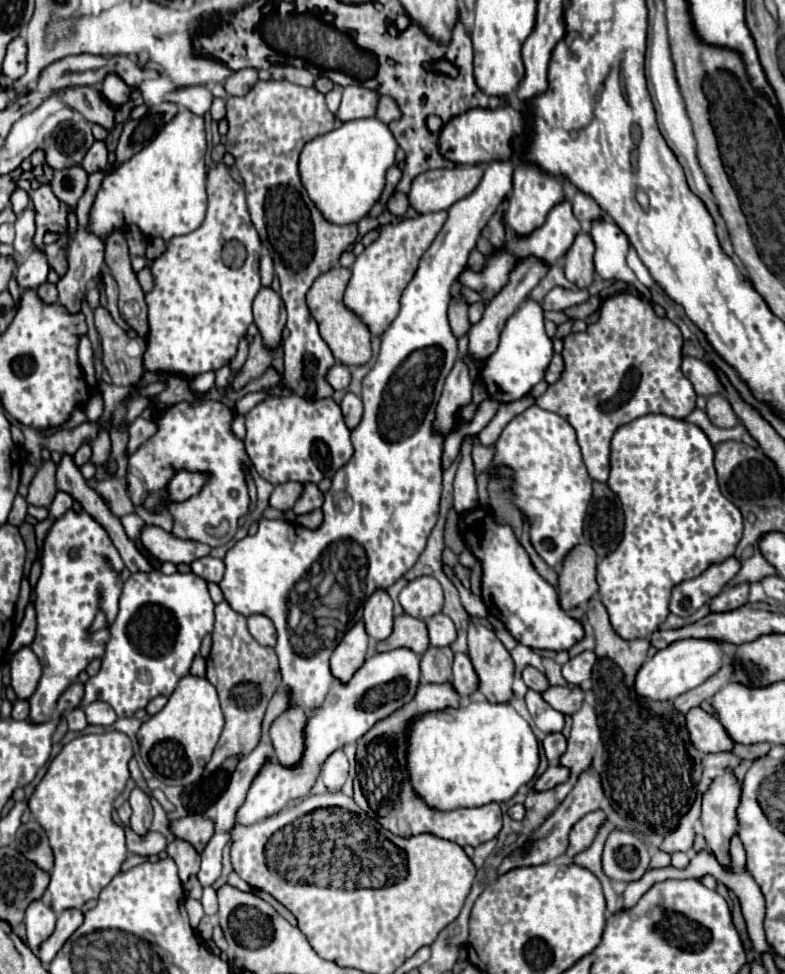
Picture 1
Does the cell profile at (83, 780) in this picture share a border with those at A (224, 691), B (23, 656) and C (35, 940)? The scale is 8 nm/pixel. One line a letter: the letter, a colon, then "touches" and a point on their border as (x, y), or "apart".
A: apart
B: apart
C: touches (51, 909)

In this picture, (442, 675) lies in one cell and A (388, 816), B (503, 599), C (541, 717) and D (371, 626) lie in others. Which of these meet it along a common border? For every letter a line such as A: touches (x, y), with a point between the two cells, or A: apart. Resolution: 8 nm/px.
A: touches (435, 682)
B: apart
C: apart
D: apart

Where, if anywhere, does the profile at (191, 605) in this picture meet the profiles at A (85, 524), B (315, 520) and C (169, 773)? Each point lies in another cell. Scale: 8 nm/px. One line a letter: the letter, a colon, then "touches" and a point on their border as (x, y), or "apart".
A: touches (118, 605)
B: apart
C: touches (177, 684)

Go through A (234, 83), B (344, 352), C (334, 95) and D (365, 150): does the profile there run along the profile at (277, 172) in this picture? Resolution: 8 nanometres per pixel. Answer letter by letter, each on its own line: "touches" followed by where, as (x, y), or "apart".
A: touches (243, 94)
B: touches (312, 316)
C: touches (327, 106)
D: touches (306, 189)

